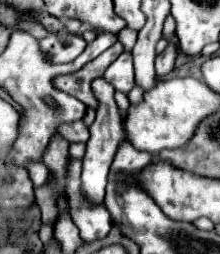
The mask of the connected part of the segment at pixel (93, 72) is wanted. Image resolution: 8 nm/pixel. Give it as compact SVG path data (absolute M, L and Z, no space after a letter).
M114 43L110 48L106 49L100 57L96 57L94 61L86 63L80 71L72 73L72 75L60 75L54 79L54 85L70 95L74 95L76 99L80 99L82 103L86 103L88 108L96 109L98 101L94 95L90 83L104 75L108 66L124 52L122 43Z

